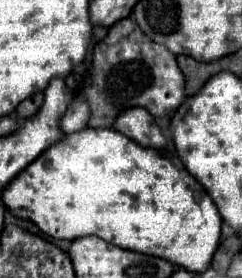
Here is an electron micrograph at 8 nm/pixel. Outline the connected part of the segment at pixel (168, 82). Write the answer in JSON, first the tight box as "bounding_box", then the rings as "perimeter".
{"bounding_box":[84,17,186,127],"perimeter":[[[130,17],[120,19],[110,27],[106,39],[94,45],[92,81],[84,89],[92,109],[88,127],[112,127],[116,115],[130,105],[144,107],[154,117],[172,115],[186,99],[184,87],[186,79],[176,63],[176,57],[166,47],[148,41]]]}

